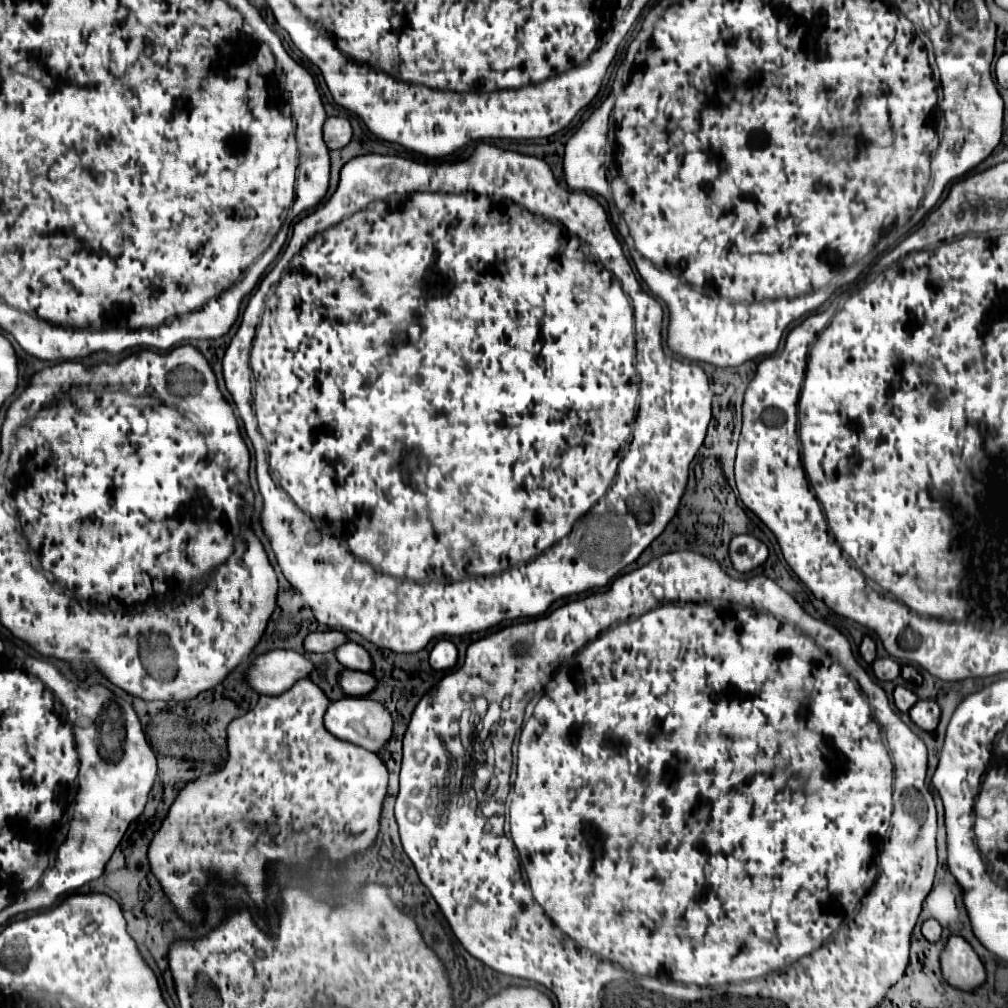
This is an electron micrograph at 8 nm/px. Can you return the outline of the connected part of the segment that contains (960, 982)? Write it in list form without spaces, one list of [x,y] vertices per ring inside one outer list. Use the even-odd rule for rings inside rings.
[[[951,935],[941,953],[941,973],[943,981],[955,989],[973,993],[979,985],[985,983],[985,967],[971,945],[957,935]]]

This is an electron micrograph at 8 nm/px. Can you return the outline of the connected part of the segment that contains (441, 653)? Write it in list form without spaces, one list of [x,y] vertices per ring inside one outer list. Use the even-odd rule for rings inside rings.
[[[447,639],[437,641],[435,647],[433,647],[433,651],[431,651],[429,663],[431,663],[431,667],[437,669],[437,671],[455,667],[455,663],[457,663],[457,647],[455,647],[451,641],[447,641]]]

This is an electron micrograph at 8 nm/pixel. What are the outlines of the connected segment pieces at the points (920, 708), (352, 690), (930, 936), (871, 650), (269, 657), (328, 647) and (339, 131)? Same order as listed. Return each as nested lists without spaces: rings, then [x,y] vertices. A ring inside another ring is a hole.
[[[917,701],[911,711],[909,717],[911,721],[923,729],[923,731],[935,731],[937,723],[939,723],[939,705],[935,701]]]
[[[345,669],[339,675],[339,685],[347,695],[369,695],[377,687],[377,679],[371,673]]]
[[[925,919],[923,925],[921,925],[921,931],[923,931],[925,939],[931,941],[931,943],[941,937],[941,925],[935,919]]]
[[[863,637],[863,643],[859,647],[859,653],[861,653],[863,661],[871,665],[873,659],[875,659],[875,641],[871,637]]]
[[[275,649],[257,657],[247,671],[247,683],[261,695],[285,693],[295,681],[311,675],[311,661],[295,651]]]
[[[315,631],[305,637],[303,645],[309,653],[327,653],[335,651],[343,643],[347,643],[347,635],[343,631]]]
[[[329,117],[323,127],[325,127],[323,129],[323,141],[329,149],[341,149],[353,137],[353,129],[351,129],[349,121],[343,117]]]

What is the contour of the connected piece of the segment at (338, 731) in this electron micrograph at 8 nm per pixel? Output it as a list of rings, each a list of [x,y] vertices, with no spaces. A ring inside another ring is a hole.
[[[343,697],[333,701],[325,713],[325,727],[339,739],[345,739],[353,745],[359,745],[369,751],[381,751],[393,733],[393,717],[383,703],[363,697]]]

